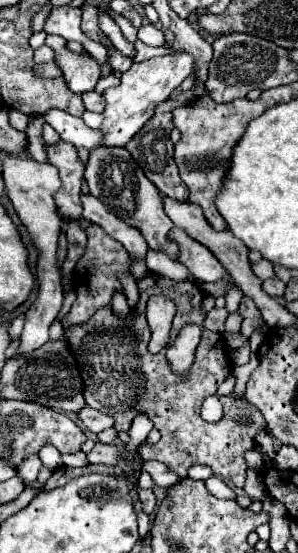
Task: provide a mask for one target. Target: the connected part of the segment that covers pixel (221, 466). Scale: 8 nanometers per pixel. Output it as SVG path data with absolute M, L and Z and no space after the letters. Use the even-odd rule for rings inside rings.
M149 278L139 282L141 300L137 312L131 316L131 326L125 326L125 320L117 318L111 308L99 310L85 326L75 326L67 330L71 350L77 354L81 374L85 380L85 400L87 406L107 412L115 418L115 428L127 432L131 420L139 412L147 412L153 418L155 428L161 432L161 440L155 446L143 446L143 460L159 460L169 466L179 478L185 478L185 472L193 464L205 464L213 470L215 476L243 486L247 464L243 452L255 448L255 434L259 428L265 428L265 420L255 406L249 406L243 400L235 402L231 396L221 396L223 418L219 422L207 422L201 418L201 404L207 396L215 396L219 384L229 376L231 366L227 358L227 348L222 335L203 328L201 342L195 352L195 362L189 368L189 376L181 378L169 368L167 350L163 348L157 354L147 350L151 332L145 318L145 304L149 296L163 294L155 284L149 284ZM239 416L247 416L249 422L241 422Z

